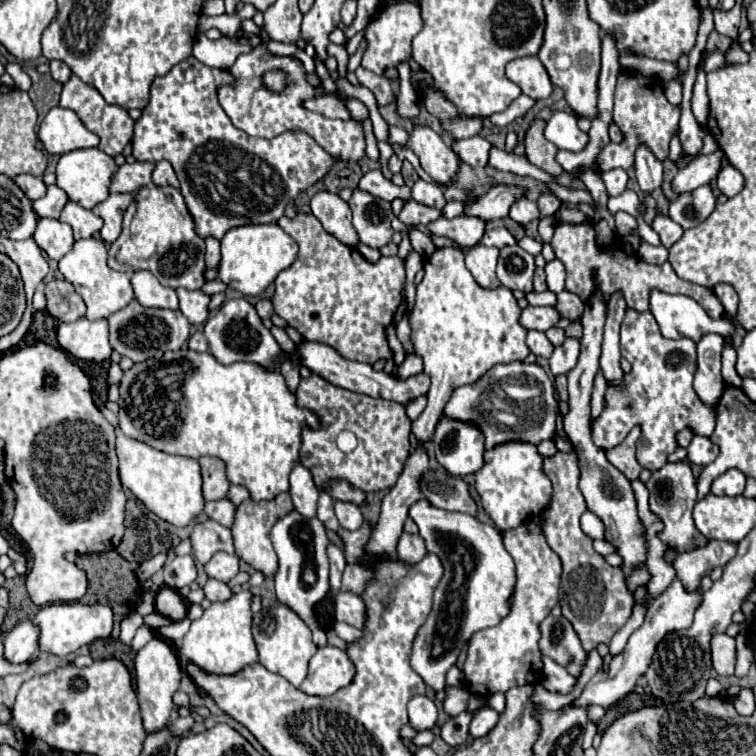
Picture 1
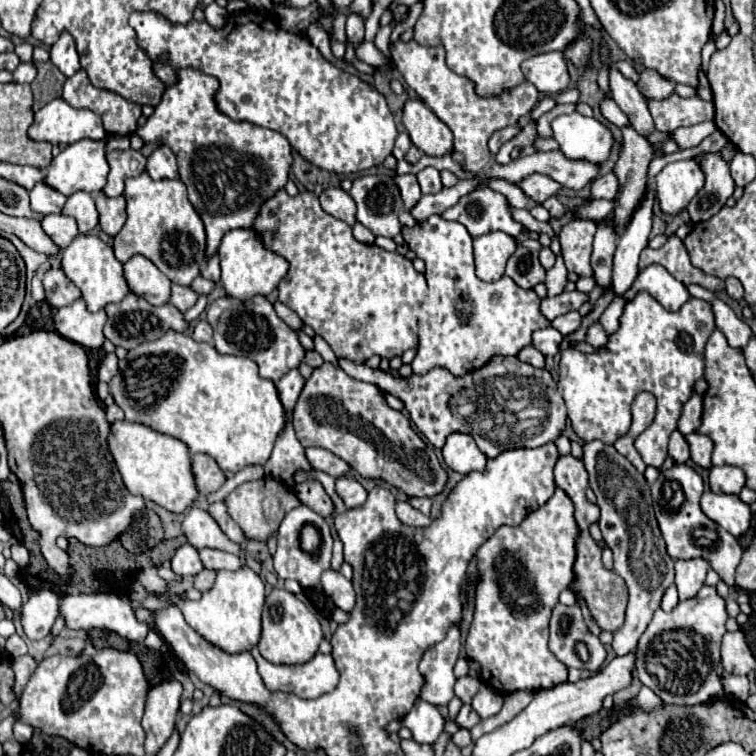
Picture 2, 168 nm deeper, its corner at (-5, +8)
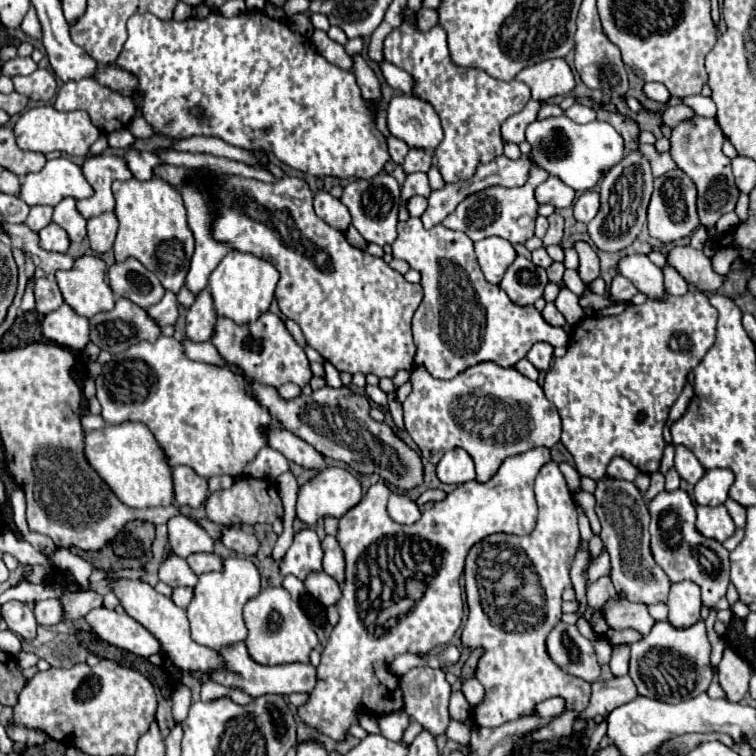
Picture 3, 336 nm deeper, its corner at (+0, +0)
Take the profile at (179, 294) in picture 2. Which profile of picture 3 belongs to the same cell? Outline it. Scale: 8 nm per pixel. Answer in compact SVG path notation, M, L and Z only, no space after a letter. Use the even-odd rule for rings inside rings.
M166 291L162 301L148 307L146 313L148 313L148 317L152 317L152 321L156 321L156 325L164 327L164 325L174 325L174 321L178 319L178 309L176 307L178 307L176 295Z

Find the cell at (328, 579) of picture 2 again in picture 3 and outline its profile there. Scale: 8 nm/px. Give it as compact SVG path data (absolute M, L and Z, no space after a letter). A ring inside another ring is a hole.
M324 571L310 573L304 579L304 585L310 591L310 595L314 599L318 599L322 605L336 605L336 601L342 597L338 583L330 575L326 575Z

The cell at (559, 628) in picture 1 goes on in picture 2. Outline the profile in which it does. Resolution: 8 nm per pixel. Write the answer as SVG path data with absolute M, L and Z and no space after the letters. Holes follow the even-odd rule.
M557 603L551 613L549 631L549 649L567 667L597 671L603 665L605 649L601 641L587 629L579 605L565 607ZM577 643L583 643L587 647L587 659L579 657Z

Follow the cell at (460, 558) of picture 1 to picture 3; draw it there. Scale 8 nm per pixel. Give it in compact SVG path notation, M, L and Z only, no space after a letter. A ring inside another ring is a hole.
M430 667L410 669L406 675L400 677L400 691L402 691L402 699L404 699L404 711L412 719L416 719L432 737L446 733L446 727L450 723L450 715L448 715L450 685L444 677L444 671L430 669Z

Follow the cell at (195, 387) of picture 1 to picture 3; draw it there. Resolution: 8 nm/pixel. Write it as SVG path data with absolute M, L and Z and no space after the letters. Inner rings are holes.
M158 337L154 343L140 341L130 345L124 353L112 355L112 361L104 363L102 373L96 377L96 399L102 405L102 419L106 423L144 423L152 431L158 447L164 451L170 467L186 465L200 477L232 475L236 479L242 475L244 465L252 461L262 447L266 447L264 429L272 421L270 413L260 407L242 387L244 379L234 375L230 369L192 361L184 355L180 341L174 337Z

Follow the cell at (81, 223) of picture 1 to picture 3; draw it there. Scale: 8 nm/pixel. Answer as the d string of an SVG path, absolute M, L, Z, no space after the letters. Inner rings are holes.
M64 199L54 207L54 215L52 215L52 223L56 223L58 227L62 227L70 241L82 241L86 237L86 219L78 213L76 209L76 201L74 199Z

